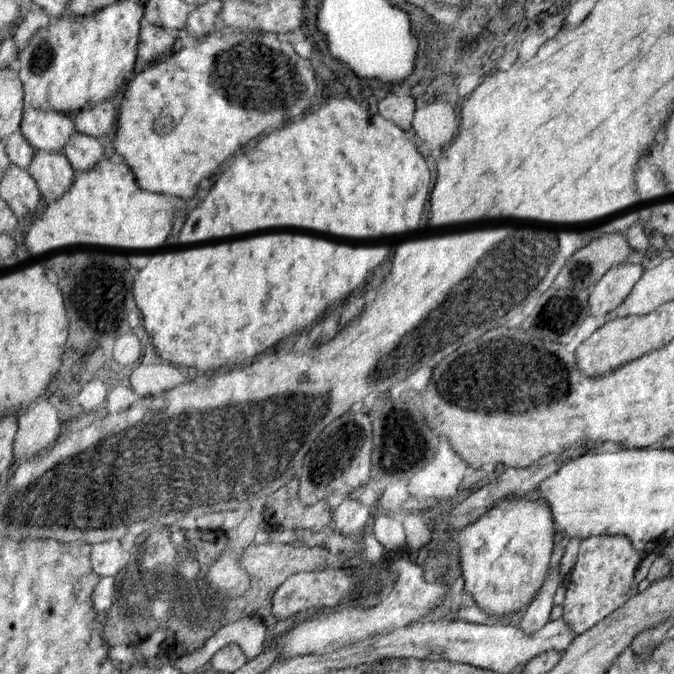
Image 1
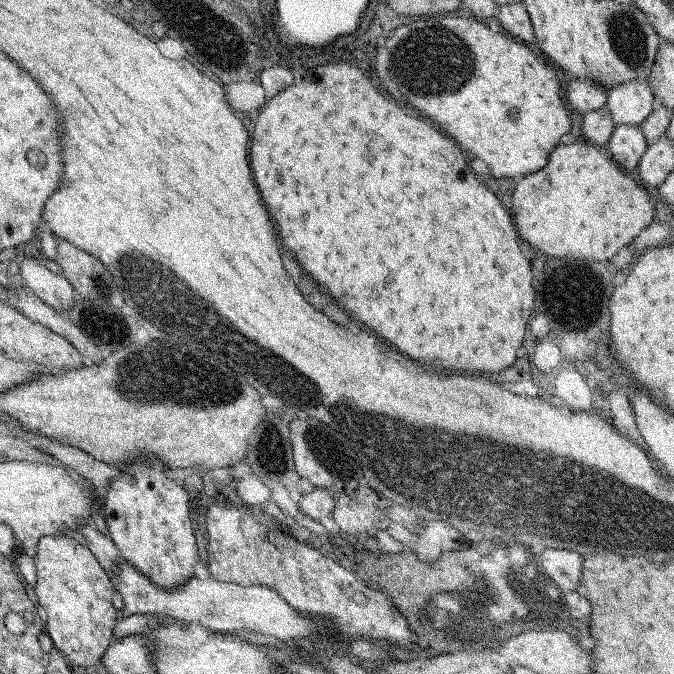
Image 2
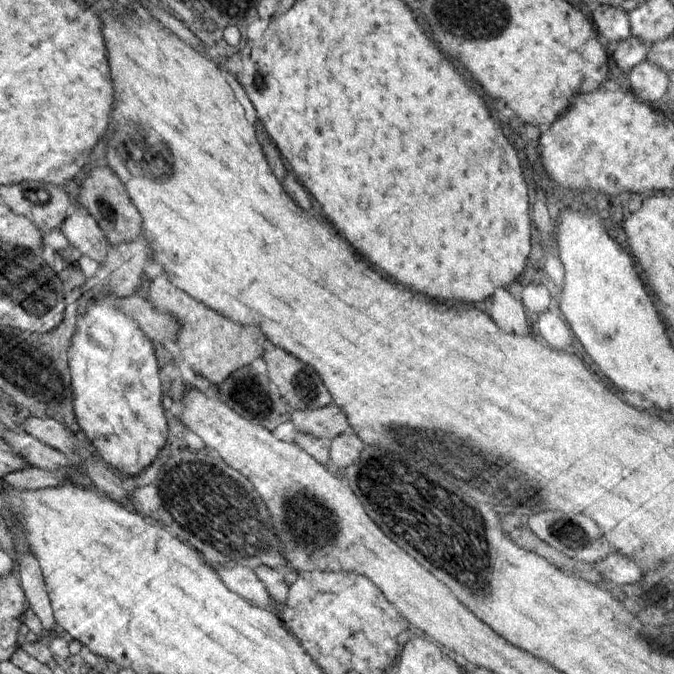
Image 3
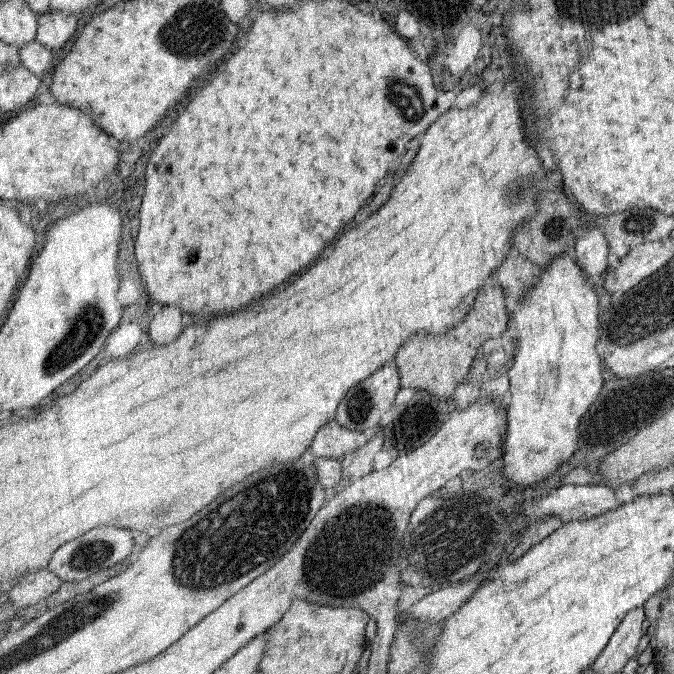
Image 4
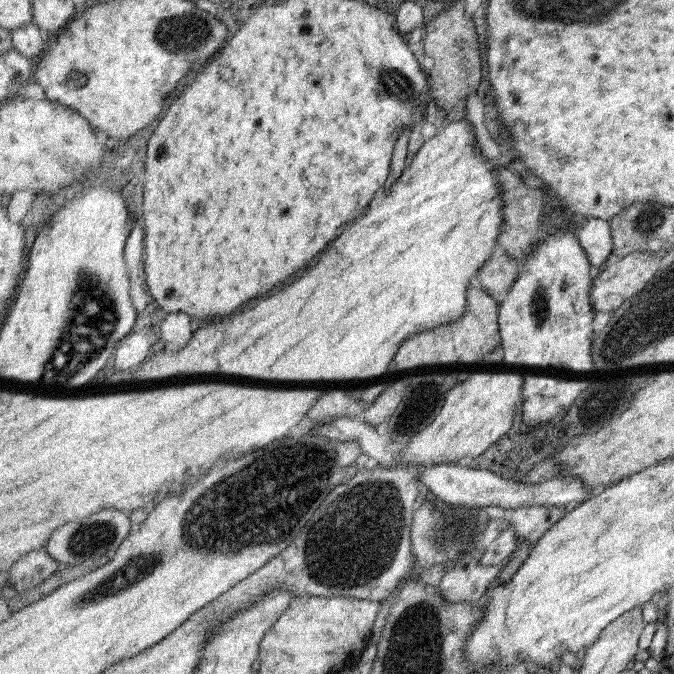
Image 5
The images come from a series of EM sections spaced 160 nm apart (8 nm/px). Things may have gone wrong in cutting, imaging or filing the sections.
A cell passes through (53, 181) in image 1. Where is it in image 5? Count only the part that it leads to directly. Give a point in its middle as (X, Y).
(5, 76)

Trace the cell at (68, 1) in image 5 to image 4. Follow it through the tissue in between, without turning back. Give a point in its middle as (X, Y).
(54, 31)

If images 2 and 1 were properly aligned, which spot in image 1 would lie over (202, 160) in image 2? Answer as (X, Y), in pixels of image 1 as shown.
(473, 181)

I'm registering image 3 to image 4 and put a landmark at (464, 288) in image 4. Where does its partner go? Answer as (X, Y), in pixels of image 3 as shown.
(202, 253)

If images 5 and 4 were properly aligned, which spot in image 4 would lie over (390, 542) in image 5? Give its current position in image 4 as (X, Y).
(390, 550)

